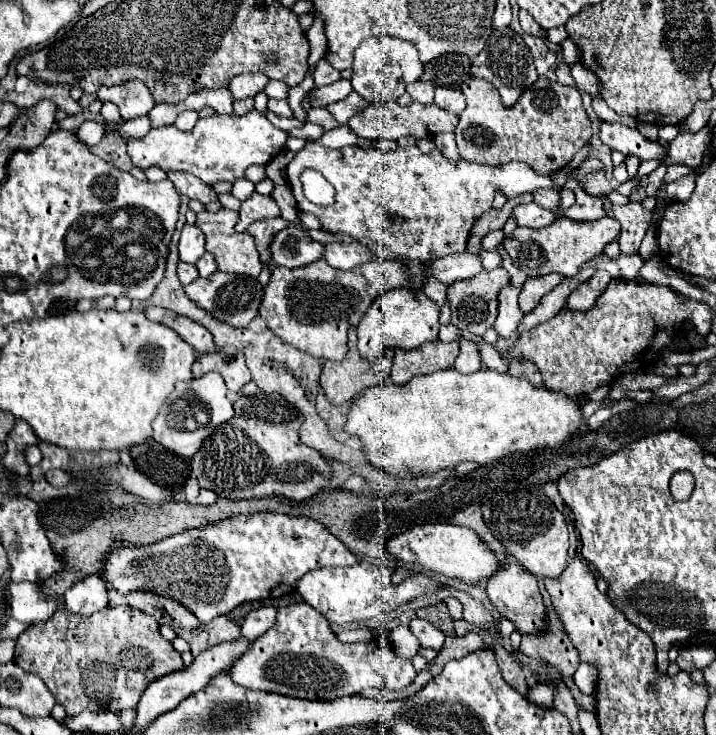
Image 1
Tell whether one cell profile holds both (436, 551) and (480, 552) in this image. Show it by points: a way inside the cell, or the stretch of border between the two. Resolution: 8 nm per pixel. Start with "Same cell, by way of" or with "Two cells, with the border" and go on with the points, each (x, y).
Same cell, by way of (458, 554)

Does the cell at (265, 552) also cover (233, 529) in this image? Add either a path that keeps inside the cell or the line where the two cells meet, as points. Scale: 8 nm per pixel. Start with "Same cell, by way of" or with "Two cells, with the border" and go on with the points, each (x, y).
Same cell, by way of (238, 545), (225, 530)

